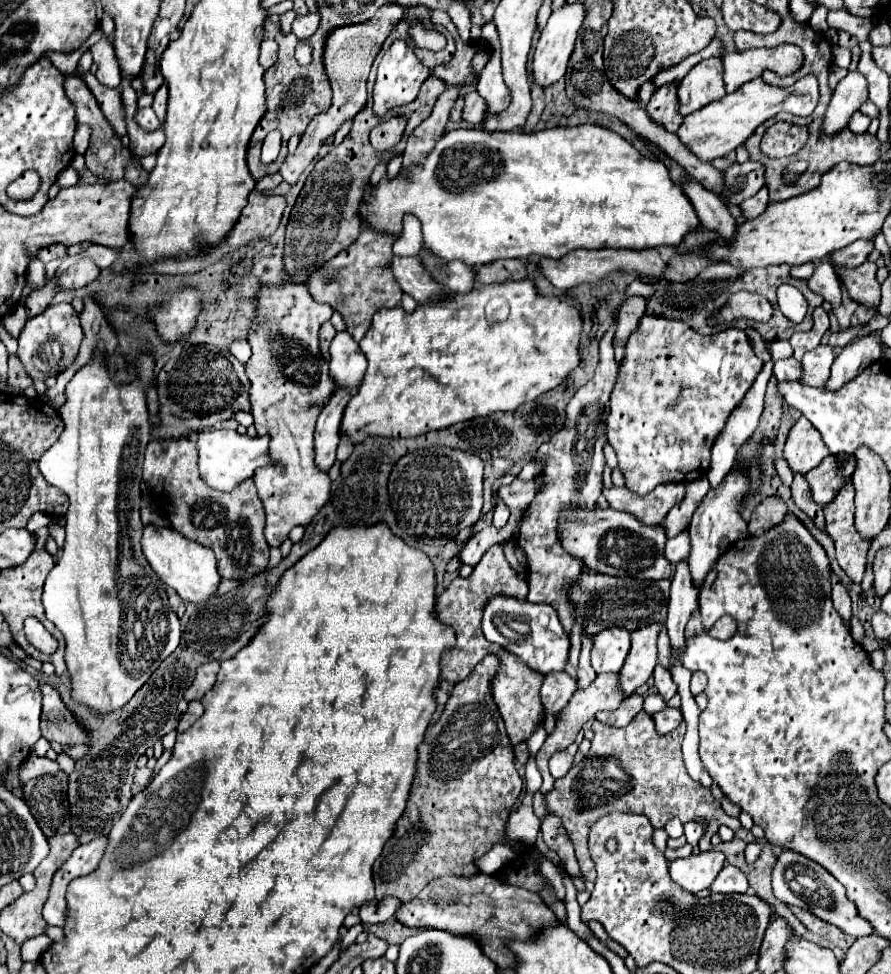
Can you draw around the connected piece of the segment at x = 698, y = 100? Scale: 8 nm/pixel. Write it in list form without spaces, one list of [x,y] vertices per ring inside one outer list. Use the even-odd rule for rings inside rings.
[[[705,59],[703,63],[697,63],[679,83],[681,115],[689,115],[707,103],[725,97],[725,93],[723,59]]]

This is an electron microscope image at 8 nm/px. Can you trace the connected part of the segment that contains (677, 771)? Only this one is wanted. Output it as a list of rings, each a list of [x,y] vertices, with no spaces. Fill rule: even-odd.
[[[641,711],[627,727],[607,727],[601,721],[595,721],[593,731],[595,737],[591,739],[587,757],[579,765],[571,767],[565,777],[557,779],[553,791],[545,795],[547,813],[553,813],[561,819],[575,847],[581,873],[587,881],[595,883],[597,876],[587,851],[589,829],[611,811],[645,815],[655,829],[663,829],[665,823],[673,817],[681,819],[681,823],[703,817],[709,821],[709,831],[703,837],[703,851],[711,849],[709,841],[721,825],[727,825],[733,831],[741,827],[739,819],[729,817],[707,787],[701,787],[701,783],[695,783],[687,775],[681,757],[685,723],[667,735],[659,735],[655,731],[655,721],[645,711]]]

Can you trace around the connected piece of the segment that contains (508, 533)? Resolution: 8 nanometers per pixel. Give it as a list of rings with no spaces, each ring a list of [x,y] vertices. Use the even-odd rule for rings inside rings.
[[[511,514],[509,521],[505,527],[497,528],[487,527],[479,533],[475,533],[473,537],[469,537],[463,545],[463,551],[461,551],[461,559],[463,563],[469,563],[469,565],[477,565],[481,555],[495,543],[501,543],[501,541],[510,541],[517,537],[519,532],[521,518]]]

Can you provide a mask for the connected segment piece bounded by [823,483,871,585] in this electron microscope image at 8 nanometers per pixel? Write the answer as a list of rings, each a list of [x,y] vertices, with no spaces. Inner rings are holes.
[[[845,483],[835,495],[833,503],[823,507],[825,511],[825,529],[835,543],[837,563],[849,575],[853,583],[861,583],[867,569],[867,553],[871,539],[863,539],[855,531],[855,489],[853,483]]]

